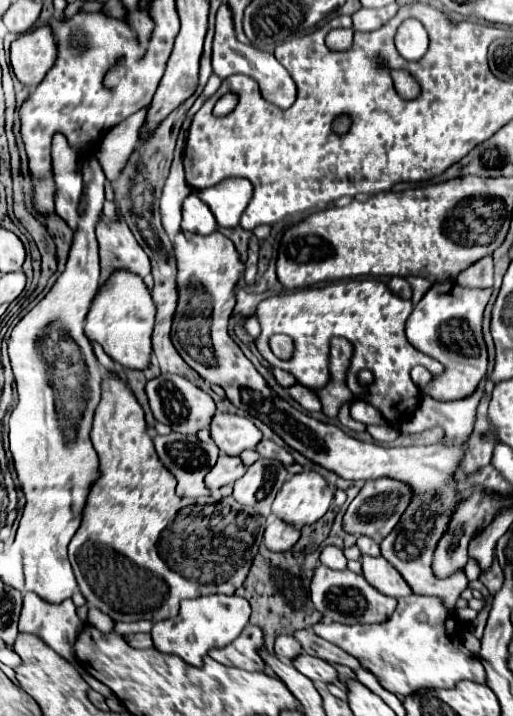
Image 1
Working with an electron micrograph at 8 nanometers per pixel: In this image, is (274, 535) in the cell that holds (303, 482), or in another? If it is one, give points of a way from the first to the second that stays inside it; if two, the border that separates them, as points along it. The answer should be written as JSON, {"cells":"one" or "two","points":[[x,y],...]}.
{"cells":"two","points":[[273,517],[281,519],[282,521],[286,521],[286,523],[291,523],[292,525],[294,525],[294,527],[296,527],[296,529],[301,530]]}

